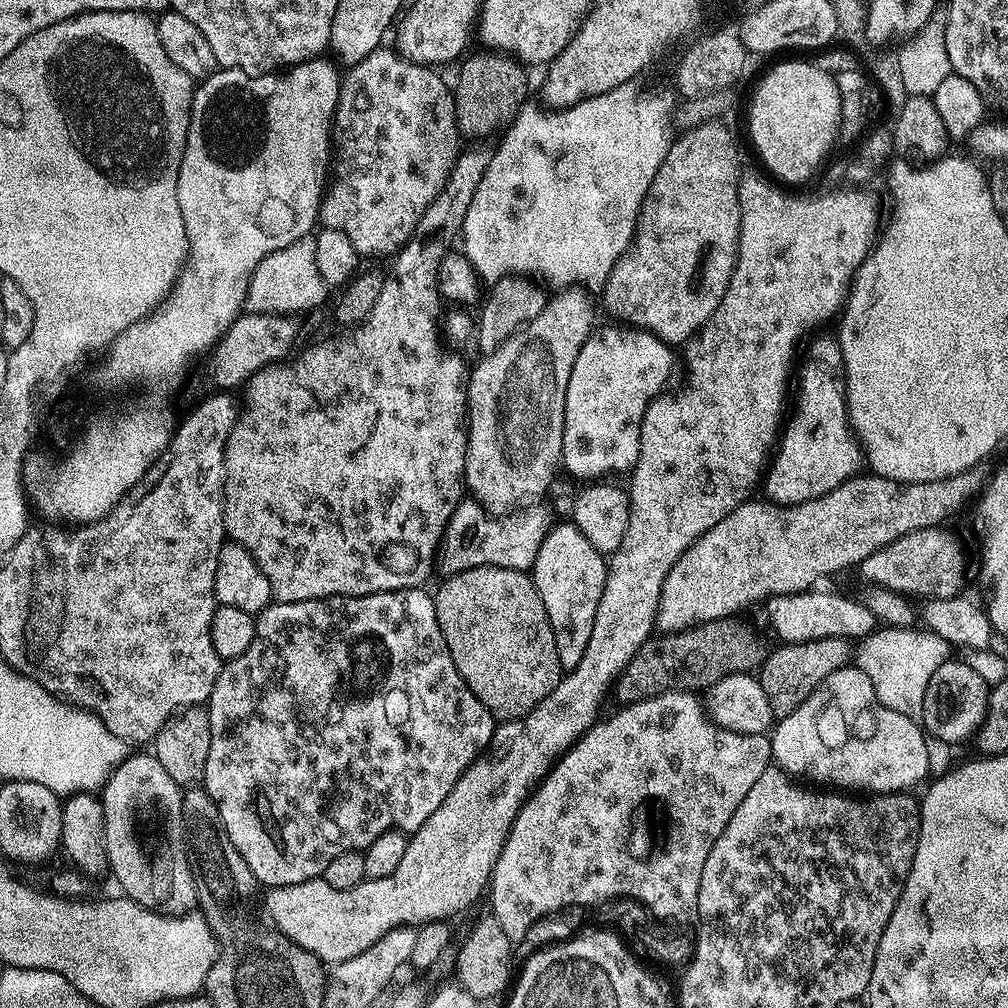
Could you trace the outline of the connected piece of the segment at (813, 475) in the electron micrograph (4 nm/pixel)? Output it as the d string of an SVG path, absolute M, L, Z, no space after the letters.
M835 335L815 336L807 341L800 385L794 388L796 409L792 417L790 412L779 433L774 455L762 480L762 488L768 491L767 499L774 504L801 504L825 496L861 471L862 444L849 419L844 355L839 339Z

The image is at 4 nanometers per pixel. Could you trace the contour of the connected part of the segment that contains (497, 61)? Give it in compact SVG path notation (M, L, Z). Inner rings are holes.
M480 50L469 53L460 63L454 80L456 127L465 137L484 138L495 128L504 130L511 125L520 107L529 99L527 69L511 53L502 50Z

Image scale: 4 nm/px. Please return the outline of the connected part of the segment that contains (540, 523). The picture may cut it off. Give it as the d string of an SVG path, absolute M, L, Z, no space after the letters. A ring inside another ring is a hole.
M471 498L461 499L444 531L438 549L438 572L447 578L462 570L478 566L502 566L510 570L528 572L538 558L538 550L550 527L544 506L522 508L506 516L490 518L488 513Z

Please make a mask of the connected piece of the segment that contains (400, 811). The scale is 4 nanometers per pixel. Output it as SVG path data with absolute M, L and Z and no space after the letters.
M423 587L418 588L399 588L397 592L375 592L369 596L328 596L324 600L303 600L302 602L286 602L281 604L273 602L256 616L256 637L250 644L250 650L238 658L227 661L220 669L220 676L216 680L216 686L212 691L208 703L208 717L210 718L210 758L206 758L206 774L202 785L209 798L218 806L218 814L222 818L222 826L226 826L226 834L230 842L242 854L246 866L250 866L252 875L256 877L261 885L269 884L269 889L289 888L292 884L301 884L307 880L315 880L323 877L326 866L338 858L338 854L343 852L354 852L363 850L371 846L374 838L378 838L384 832L399 830L405 834L411 834L446 802L446 796L458 782L460 775L476 761L477 756L487 748L493 732L496 731L497 721L493 720L490 710L478 702L478 698L468 689L466 682L462 682L462 674L454 666L454 658L450 658L450 650L446 646L446 638L442 638L442 630L438 626L438 614L436 613L436 601L431 591L424 592Z

